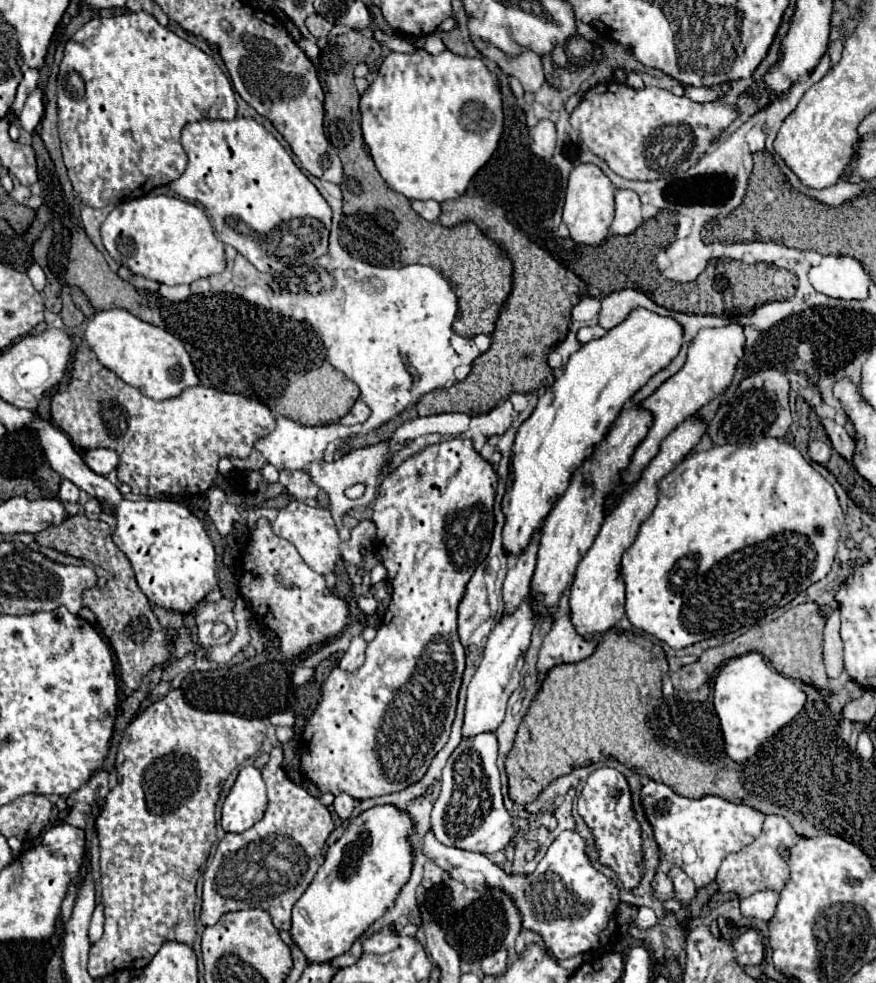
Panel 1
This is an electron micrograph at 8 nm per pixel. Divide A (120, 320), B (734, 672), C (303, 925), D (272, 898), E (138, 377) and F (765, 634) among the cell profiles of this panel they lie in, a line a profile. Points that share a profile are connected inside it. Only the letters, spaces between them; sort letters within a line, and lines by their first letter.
A E
B
C
D
F

